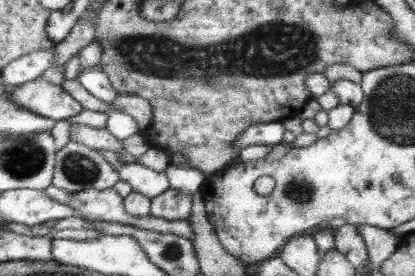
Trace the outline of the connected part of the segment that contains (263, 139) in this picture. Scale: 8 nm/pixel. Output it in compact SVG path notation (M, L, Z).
M282 120L260 123L250 126L232 146L241 151L250 145L270 145L272 147L285 142L286 127Z

